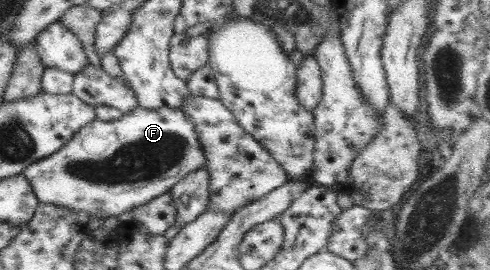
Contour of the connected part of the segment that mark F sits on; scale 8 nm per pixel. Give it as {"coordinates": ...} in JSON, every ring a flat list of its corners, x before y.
{"coordinates":[[137,105,120,119,95,119,82,126,57,152,40,158,22,172,41,203,61,206,71,213,84,213,91,218,119,217,152,199,170,193,171,188,191,171,205,167,207,157,195,133,195,123,181,109,169,107,147,110]]}

